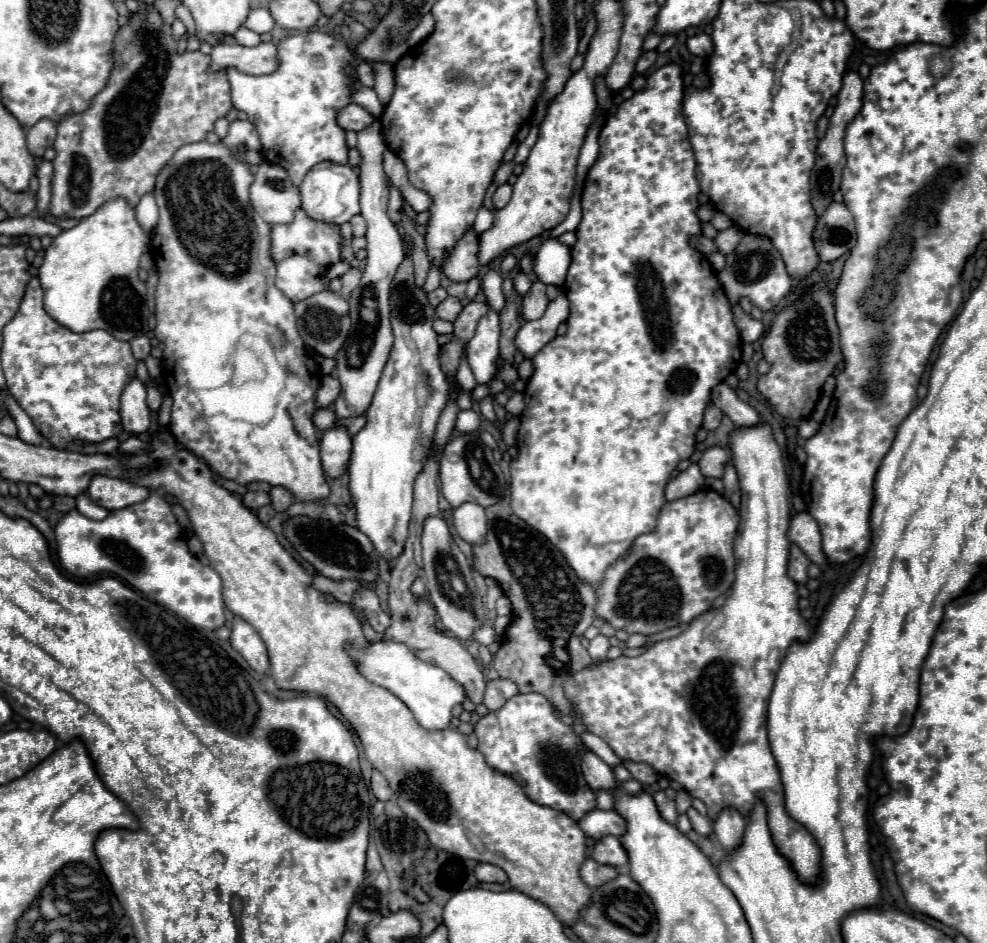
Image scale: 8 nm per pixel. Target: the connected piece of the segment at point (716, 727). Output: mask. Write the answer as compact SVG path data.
M758 424L752 428L736 428L730 436L730 448L734 452L734 466L740 478L740 488L742 488L742 502L740 502L740 526L738 526L738 536L734 540L734 554L736 554L736 582L732 586L732 594L728 596L726 604L722 608L716 610L708 610L704 614L700 614L696 620L692 620L688 624L688 628L684 632L680 632L678 636L670 638L670 640L662 640L656 642L652 648L648 648L644 654L634 656L634 658L626 658L620 656L616 660L606 660L602 664L594 664L588 668L582 668L580 672L574 672L566 682L564 682L564 694L570 700L570 704L574 706L576 716L580 718L580 722L586 726L588 732L600 736L622 760L632 760L632 762L644 762L648 766L652 766L656 772L660 772L662 776L672 778L674 782L678 782L690 796L700 798L706 808L708 808L708 816L714 820L716 814L722 810L722 806L732 806L738 808L744 816L750 812L752 804L756 798L762 798L766 802L768 808L768 826L772 832L772 838L776 842L776 846L780 848L780 852L790 860L792 868L796 870L798 878L814 884L820 876L820 848L816 844L816 840L812 838L812 834L800 826L798 822L794 822L786 810L784 810L784 792L782 792L782 782L780 782L780 772L776 766L776 760L770 752L768 746L768 736L766 736L766 712L768 712L768 698L774 686L774 676L776 670L780 668L790 644L794 640L808 640L810 632L808 626L804 622L804 618L798 612L798 590L796 590L796 582L790 580L790 576L786 574L788 568L788 548L790 542L786 540L786 530L790 524L790 506L788 506L788 480L786 480L786 472L784 472L784 464L782 464L782 456L780 456L780 448L772 438L772 430L766 424Z

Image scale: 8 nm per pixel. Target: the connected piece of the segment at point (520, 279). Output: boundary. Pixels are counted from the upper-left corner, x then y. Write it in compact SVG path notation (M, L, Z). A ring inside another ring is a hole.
M520 272L520 274L514 278L514 288L516 288L516 292L518 292L520 296L524 296L524 294L532 288L532 280L530 280L524 272Z

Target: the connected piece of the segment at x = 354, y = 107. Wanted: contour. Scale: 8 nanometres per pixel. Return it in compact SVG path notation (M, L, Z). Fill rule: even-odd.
M348 104L338 116L338 124L344 130L354 130L354 132L368 128L368 124L374 124L374 122L376 122L376 118L366 108L362 108L358 104Z

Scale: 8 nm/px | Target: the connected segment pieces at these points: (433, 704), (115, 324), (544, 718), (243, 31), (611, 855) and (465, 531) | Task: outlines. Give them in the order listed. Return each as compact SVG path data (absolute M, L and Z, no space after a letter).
M370 642L364 650L348 650L350 656L356 660L360 674L378 684L388 688L394 696L398 696L414 714L418 724L430 732L438 732L450 726L454 706L466 700L466 692L460 684L456 684L442 668L418 660L406 644L400 642Z
M112 200L98 208L92 216L82 218L74 228L60 232L46 250L44 262L38 270L40 284L44 288L44 310L64 328L72 332L106 330L114 338L130 342L136 336L148 334L148 306L146 284L138 278L140 256L148 252L150 236L142 232L134 218L134 208L126 200Z
M518 694L510 698L500 710L480 718L474 734L486 764L516 780L532 802L562 810L572 820L580 820L596 808L596 794L584 780L580 760L588 748L572 726L556 716L552 704L544 696Z
M240 28L234 38L236 38L236 42L238 42L240 46L256 46L256 44L262 42L262 40L260 40L260 34L256 34L256 32L248 30L248 28Z
M616 836L600 838L594 846L592 858L600 864L608 864L608 866L614 866L614 868L620 868L620 866L628 864L628 852L622 846L620 838L616 838Z
M466 502L454 510L454 528L458 536L470 546L484 544L484 536L488 534L486 512L482 506Z

